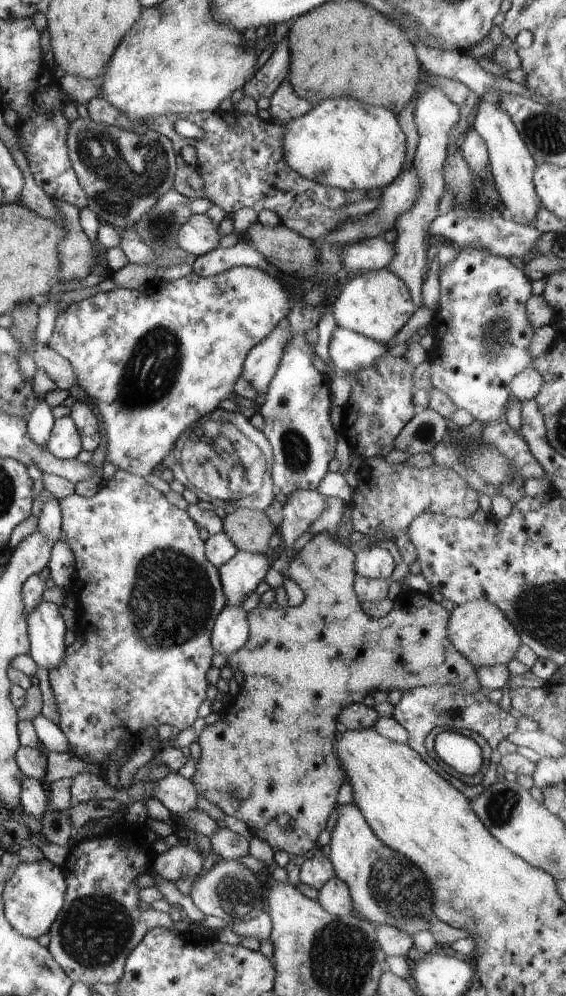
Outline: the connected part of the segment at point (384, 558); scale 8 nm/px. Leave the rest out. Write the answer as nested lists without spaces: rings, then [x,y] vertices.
[[[367,541],[354,547],[355,573],[374,580],[390,580],[394,569],[394,558],[390,550],[378,546],[364,545]]]

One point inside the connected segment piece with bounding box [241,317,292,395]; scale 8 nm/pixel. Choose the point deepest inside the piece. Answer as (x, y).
(260, 366)

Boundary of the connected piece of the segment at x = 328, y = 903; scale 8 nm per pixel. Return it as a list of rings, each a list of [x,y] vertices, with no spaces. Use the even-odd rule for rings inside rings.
[[[330,878],[320,890],[318,901],[322,909],[333,916],[347,916],[354,913],[348,886],[338,878]]]

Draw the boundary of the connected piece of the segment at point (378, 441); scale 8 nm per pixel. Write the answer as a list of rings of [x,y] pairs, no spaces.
[[[389,351],[378,356],[370,366],[358,372],[338,370],[339,376],[345,376],[352,386],[352,394],[344,404],[344,421],[340,433],[362,459],[384,457],[394,449],[394,438],[402,428],[416,415],[413,404],[415,366],[404,358],[396,358]]]

